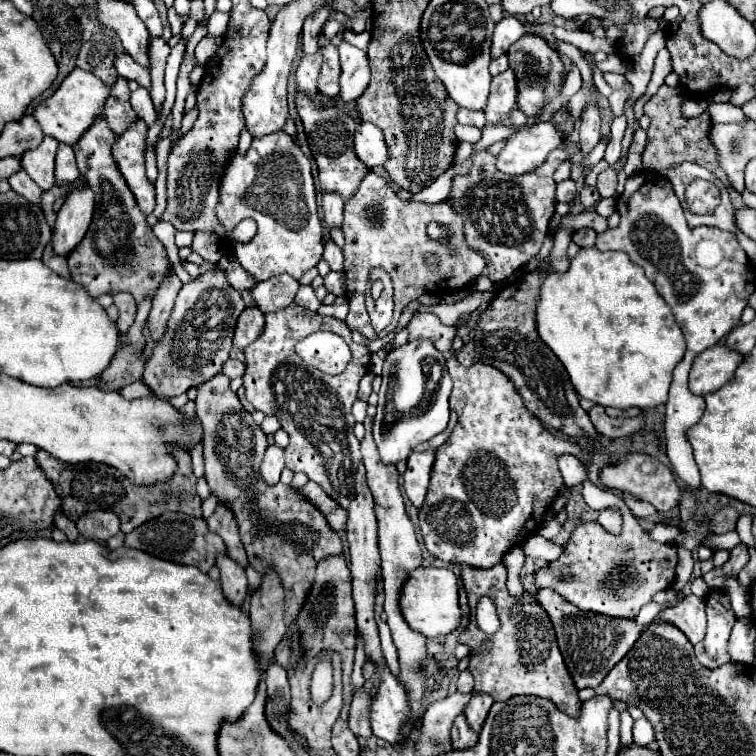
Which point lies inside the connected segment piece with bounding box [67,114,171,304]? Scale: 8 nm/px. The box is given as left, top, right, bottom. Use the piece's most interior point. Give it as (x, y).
(119, 253)

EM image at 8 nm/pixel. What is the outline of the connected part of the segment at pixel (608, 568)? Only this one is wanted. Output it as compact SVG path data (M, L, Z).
M625 504L619 510L623 516L619 534L607 532L599 522L577 526L565 544L565 552L535 572L535 586L555 590L579 610L627 620L635 620L655 592L671 588L677 578L677 544L655 542Z

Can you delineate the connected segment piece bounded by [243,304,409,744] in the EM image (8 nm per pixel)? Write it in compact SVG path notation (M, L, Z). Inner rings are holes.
M291 304L283 310L271 312L265 316L265 328L261 332L261 336L249 344L245 348L245 376L243 376L243 386L245 386L245 394L247 400L261 410L263 414L273 414L279 418L281 428L289 434L289 446L285 448L285 464L289 470L293 472L305 472L309 476L309 480L317 482L333 500L337 500L337 504L341 504L341 508L347 510L347 522L345 522L345 532L347 532L347 540L349 540L349 550L351 550L351 578L353 578L353 600L355 600L355 618L357 618L357 630L359 630L359 638L365 644L365 656L367 660L371 660L377 668L379 668L379 688L377 694L371 698L371 708L369 708L369 722L371 722L371 730L377 738L387 740L389 744L397 744L399 740L399 732L397 728L401 728L401 720L405 720L405 716L409 716L409 704L405 704L405 690L401 688L401 684L397 684L397 678L391 674L383 652L381 652L381 642L379 642L379 630L377 630L377 622L375 622L375 598L377 598L377 574L381 572L381 558L379 558L379 546L377 546L377 516L373 510L373 496L371 490L367 488L365 482L365 468L361 462L361 454L359 454L359 440L353 434L353 424L355 418L351 416L351 406L357 400L357 388L363 376L369 371L371 352L367 350L365 344L355 344L351 340L351 332L347 328L345 322L337 320L337 318L329 318L329 316L321 316L313 310L307 310L299 304ZM319 330L329 330L333 334L339 334L351 348L351 362L347 364L347 368L339 374L339 376L327 376L321 374L313 368L307 368L303 364L303 360L293 352L293 344L297 344L301 338L319 332Z

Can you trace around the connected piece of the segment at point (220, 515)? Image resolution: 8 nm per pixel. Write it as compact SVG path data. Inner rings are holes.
M223 504L217 506L217 510L213 512L213 516L207 520L207 526L211 532L219 534L227 546L227 552L229 556L241 564L243 568L249 566L247 562L247 554L245 554L245 548L239 540L239 530L237 530L237 522L233 518L233 514L229 514L229 508L225 508Z

